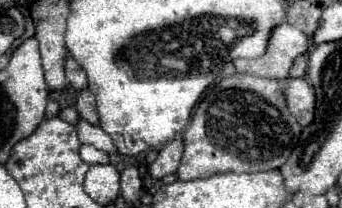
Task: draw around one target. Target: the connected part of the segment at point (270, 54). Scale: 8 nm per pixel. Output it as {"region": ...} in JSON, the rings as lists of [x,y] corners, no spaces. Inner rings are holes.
{"region":[[[281,24],[273,30],[269,48],[261,58],[255,60],[233,60],[237,72],[249,72],[255,76],[285,80],[297,58],[305,56],[311,48],[311,40],[299,28]]]}

